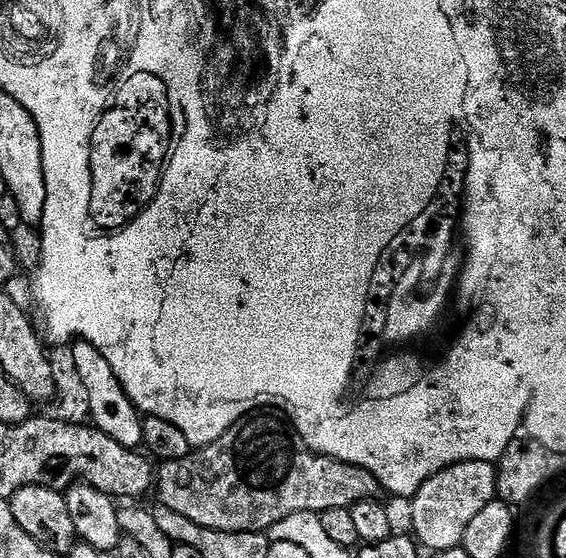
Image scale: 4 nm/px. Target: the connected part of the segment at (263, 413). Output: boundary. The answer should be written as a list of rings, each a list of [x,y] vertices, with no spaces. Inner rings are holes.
[[[258,407],[240,417],[227,432],[215,439],[215,443],[200,446],[183,459],[164,462],[155,473],[155,497],[161,500],[158,502],[175,511],[175,515],[184,515],[191,523],[199,523],[199,527],[224,533],[265,533],[296,513],[320,515],[335,507],[352,509],[355,503],[376,498],[382,492],[381,484],[371,471],[314,452],[294,425],[269,413],[272,412],[268,408]]]

